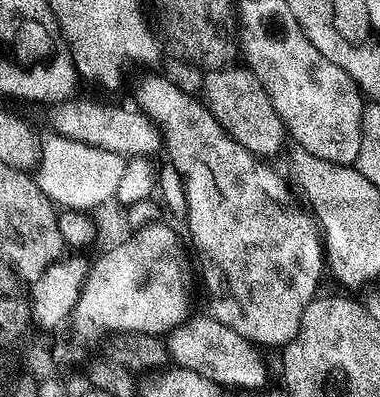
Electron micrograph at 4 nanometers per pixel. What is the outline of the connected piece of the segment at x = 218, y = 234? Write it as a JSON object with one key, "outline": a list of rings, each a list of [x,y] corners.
{"outline":[[[149,74],[137,86],[136,105],[141,109],[150,120],[159,127],[163,139],[164,153],[169,153],[168,161],[177,170],[182,180],[182,186],[186,194],[187,221],[189,220],[189,238],[193,241],[192,249],[195,251],[195,258],[201,261],[201,282],[205,285],[205,302],[209,305],[207,310],[208,317],[219,320],[219,324],[227,324],[227,328],[231,328],[235,332],[239,332],[239,336],[243,336],[247,341],[256,344],[258,347],[277,346],[284,347],[286,342],[291,341],[299,332],[299,324],[303,320],[303,312],[307,308],[307,304],[318,297],[319,290],[317,285],[321,282],[321,273],[327,270],[327,255],[323,245],[323,230],[319,225],[318,219],[314,217],[308,209],[304,210],[299,203],[293,199],[293,194],[289,191],[289,186],[271,170],[264,161],[259,160],[258,155],[252,154],[247,148],[243,148],[243,144],[239,144],[229,135],[226,130],[219,124],[219,120],[215,120],[215,116],[211,116],[209,109],[205,107],[204,101],[196,100],[189,94],[184,94],[175,83],[169,78],[164,78],[161,74]]]}

